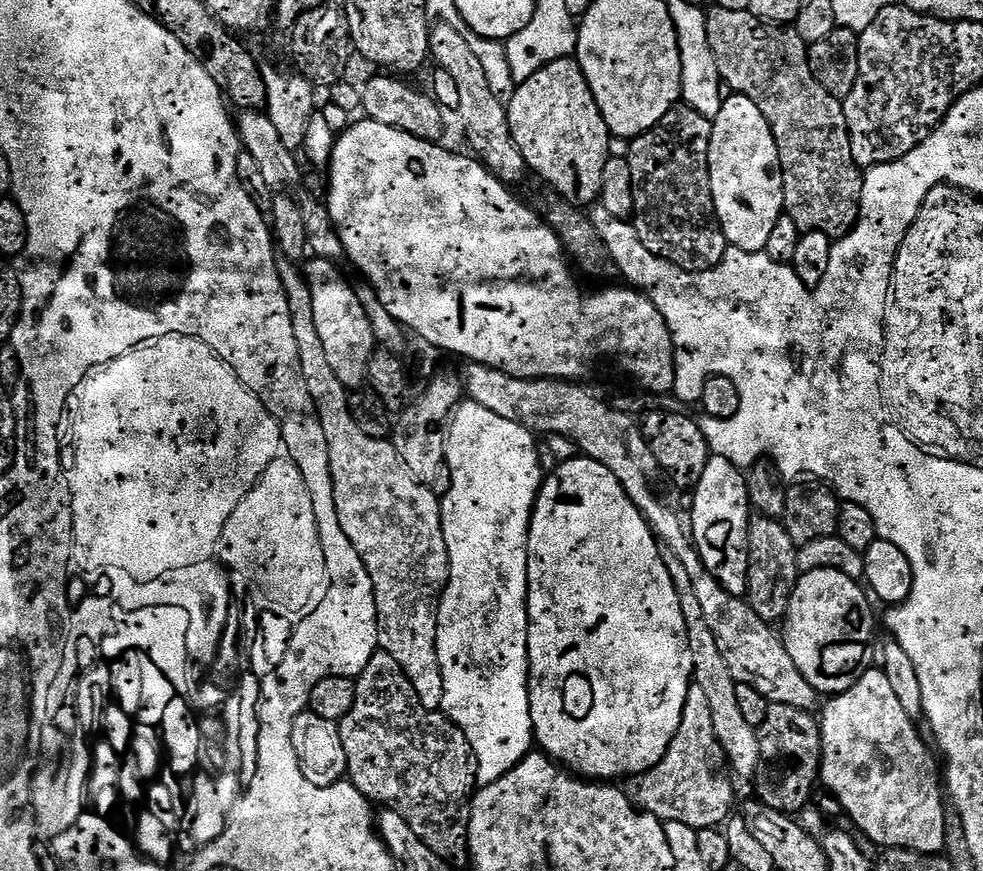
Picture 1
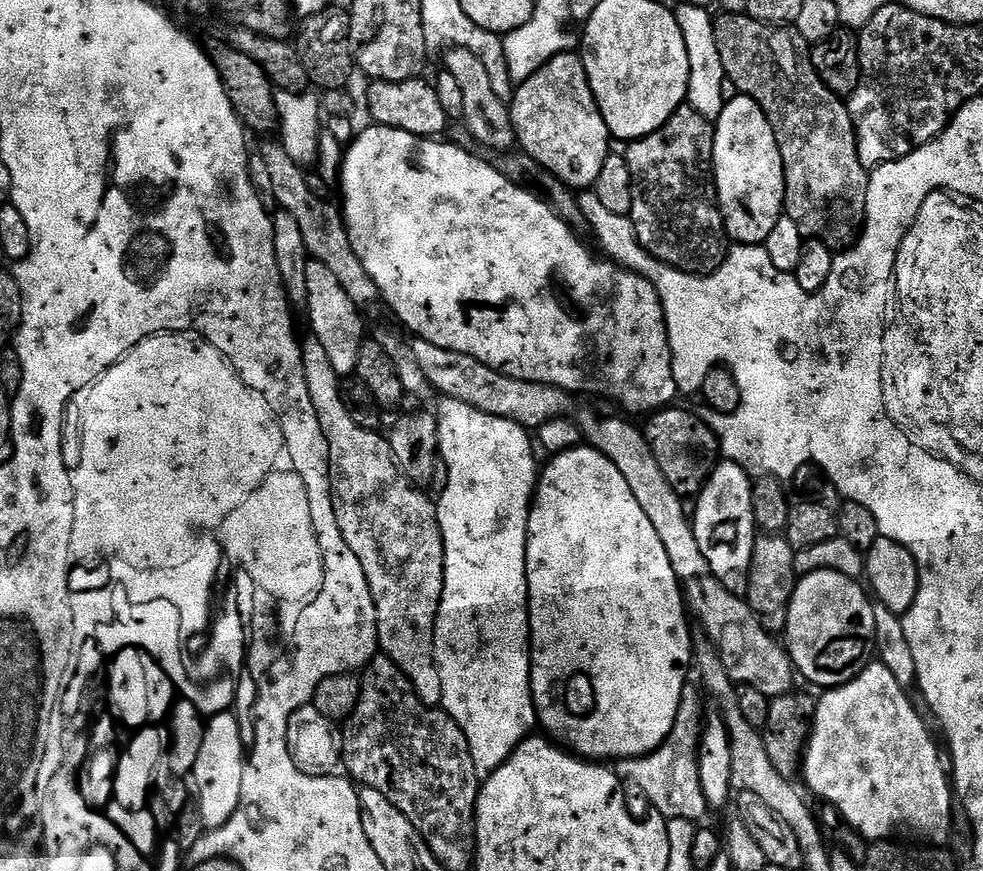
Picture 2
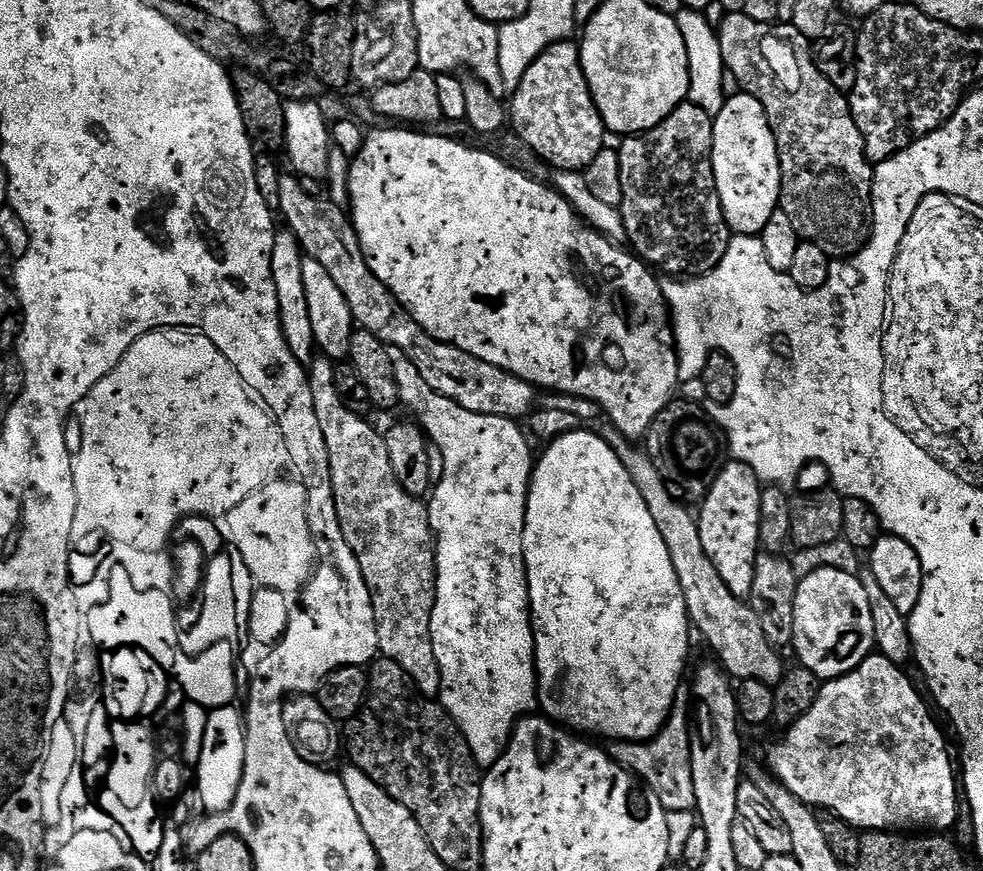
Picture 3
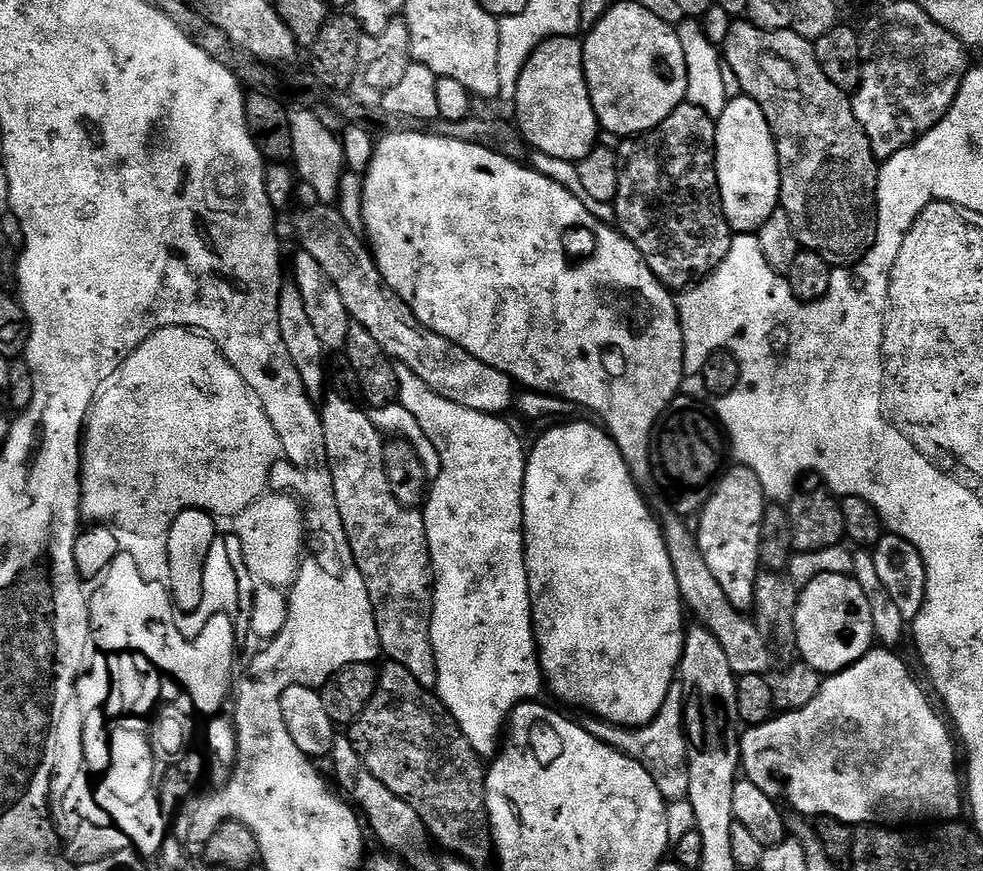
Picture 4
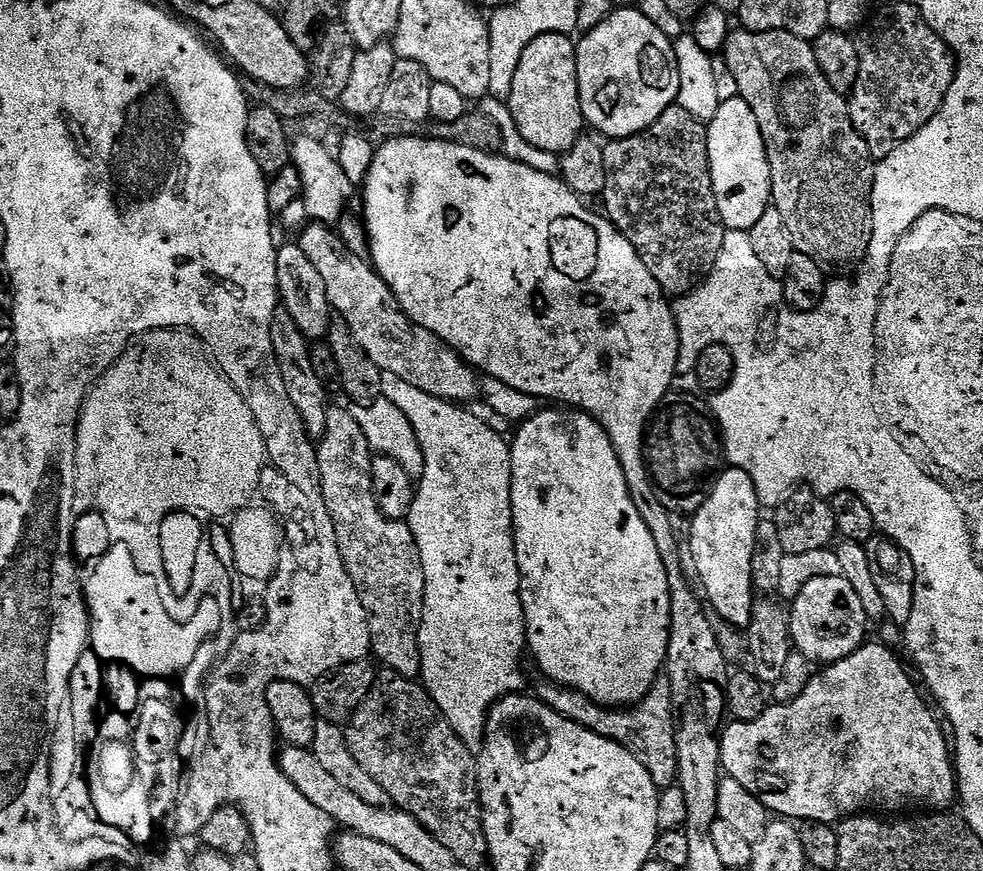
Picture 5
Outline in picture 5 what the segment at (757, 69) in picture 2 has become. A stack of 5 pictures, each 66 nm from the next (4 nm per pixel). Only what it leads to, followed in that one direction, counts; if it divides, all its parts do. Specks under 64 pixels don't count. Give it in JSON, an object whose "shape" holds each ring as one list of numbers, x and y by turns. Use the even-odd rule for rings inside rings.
{"shape":[[787,30,778,32,739,31,733,31,728,37,726,67,738,80,740,96,754,110,764,135,764,142,768,145,768,161,772,167,772,204,782,214,782,218,786,218,786,230,790,230,790,238,794,242,797,252,806,254,806,258,814,258,814,262,818,262,818,266,824,269,825,273,855,273,868,256,868,247,872,241,872,191,876,181,877,161,868,148,868,143,864,141,862,134,854,126,852,116,848,112,849,101,845,97,839,96,834,90,834,86,830,86,830,82,826,82,826,74,822,74,822,70,818,66,818,58,814,54,811,43,795,37]]}

